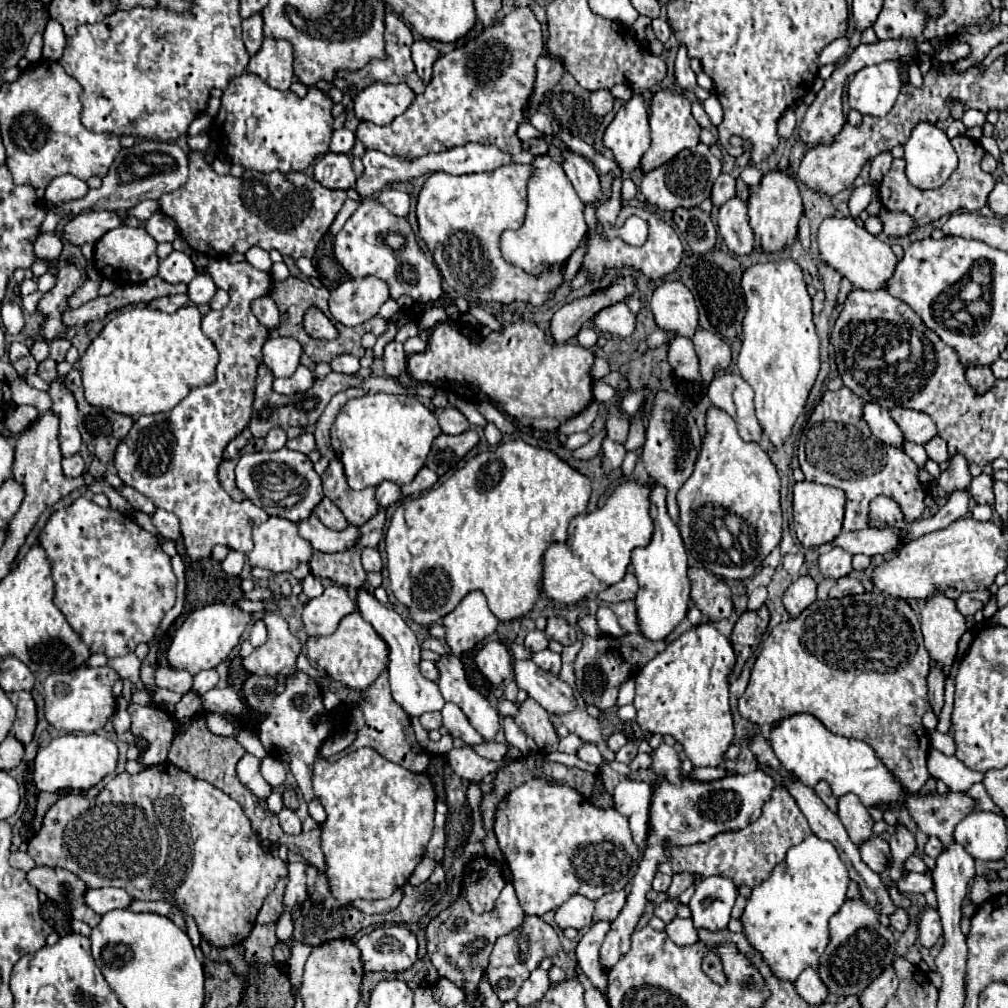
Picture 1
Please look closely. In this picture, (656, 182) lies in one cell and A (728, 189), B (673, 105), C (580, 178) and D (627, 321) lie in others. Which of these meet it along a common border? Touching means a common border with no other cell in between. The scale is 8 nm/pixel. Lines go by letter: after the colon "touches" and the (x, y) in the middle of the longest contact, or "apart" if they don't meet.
A: touches (713, 184)
B: touches (671, 158)
C: apart
D: apart

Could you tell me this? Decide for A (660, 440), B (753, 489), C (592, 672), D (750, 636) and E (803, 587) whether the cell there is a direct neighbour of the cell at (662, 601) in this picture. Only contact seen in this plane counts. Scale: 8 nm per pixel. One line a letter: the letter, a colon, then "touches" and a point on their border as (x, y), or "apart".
A: touches (665, 499)
B: touches (682, 541)
C: touches (651, 638)
D: apart
E: apart

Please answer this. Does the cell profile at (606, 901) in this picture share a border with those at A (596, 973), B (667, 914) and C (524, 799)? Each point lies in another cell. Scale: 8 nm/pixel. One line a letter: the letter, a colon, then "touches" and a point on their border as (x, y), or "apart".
A: touches (603, 919)
B: apart
C: touches (610, 892)

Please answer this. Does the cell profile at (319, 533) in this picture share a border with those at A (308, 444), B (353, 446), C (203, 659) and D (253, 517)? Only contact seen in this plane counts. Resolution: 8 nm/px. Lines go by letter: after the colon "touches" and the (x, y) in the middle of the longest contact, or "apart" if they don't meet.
A: apart
B: apart
C: apart
D: apart

